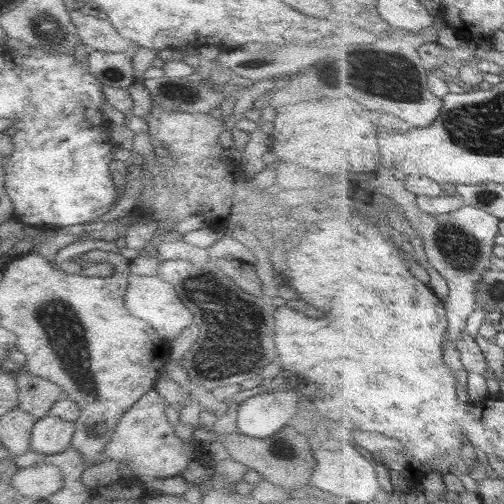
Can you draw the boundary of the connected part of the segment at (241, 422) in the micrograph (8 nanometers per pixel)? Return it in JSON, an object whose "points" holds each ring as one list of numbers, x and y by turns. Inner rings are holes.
{"points":[[259,392,237,407,237,434,251,439,269,438,286,426,297,411,293,392]]}

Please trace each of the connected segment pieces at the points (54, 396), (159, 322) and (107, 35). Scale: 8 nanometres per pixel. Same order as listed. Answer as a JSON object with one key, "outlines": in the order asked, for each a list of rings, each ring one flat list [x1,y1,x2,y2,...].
{"outlines":[[[20,370,13,376,17,382,17,409,29,413,35,420,47,415,51,405,64,396,60,386,37,375]],[[130,273,128,276,128,285,124,296,127,310,135,316,141,318,155,329,155,333,162,339,170,340,175,338,185,327,188,327,193,318,191,312,179,302,174,286,167,284,164,280,153,276,143,276]],[[73,10,69,14,81,43,86,46,87,50,126,54,132,54,136,50,136,44,119,36,107,19,100,20,97,17,84,16,79,10]]]}

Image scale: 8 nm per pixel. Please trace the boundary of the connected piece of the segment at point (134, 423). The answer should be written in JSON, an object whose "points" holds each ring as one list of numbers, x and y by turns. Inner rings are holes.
{"points":[[155,389,147,390,119,417,111,437,105,442,102,457,114,461,120,460,129,468,127,481,122,481,123,485,137,486,133,480,141,476,175,477,181,475,192,461,201,460,203,463,201,459,203,445,193,444,192,440,186,444,175,435,175,427,167,421,165,413,167,404]]}

